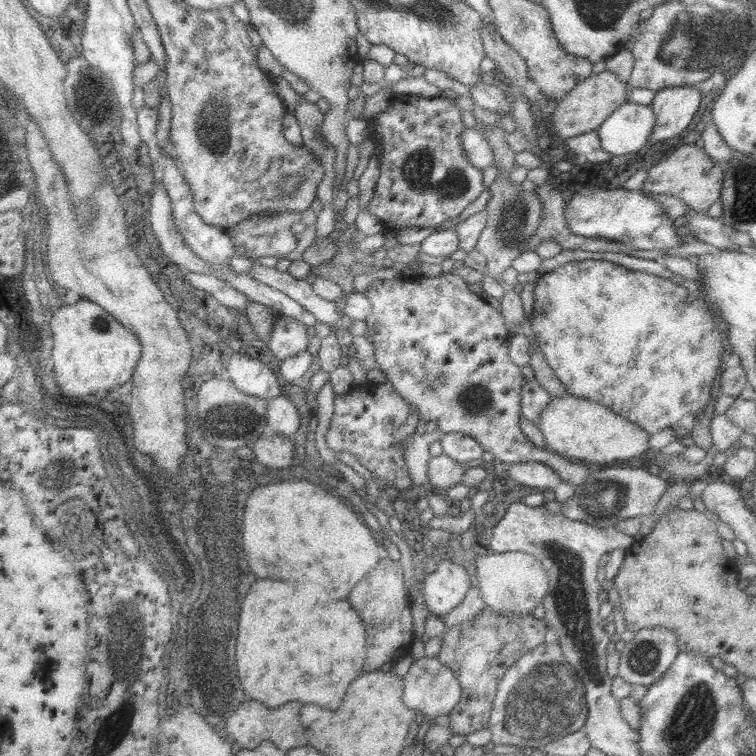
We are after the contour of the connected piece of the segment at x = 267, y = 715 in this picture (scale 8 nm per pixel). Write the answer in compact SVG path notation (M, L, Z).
M248 700L248 702L240 704L234 710L234 714L228 718L226 732L232 736L234 742L240 744L238 748L245 750L253 750L263 741L272 742L276 748L284 753L292 748L308 745L307 738L304 738L304 728L300 724L300 704L298 702L290 702L290 704L283 704L280 708L276 708L276 710L270 710L264 704Z

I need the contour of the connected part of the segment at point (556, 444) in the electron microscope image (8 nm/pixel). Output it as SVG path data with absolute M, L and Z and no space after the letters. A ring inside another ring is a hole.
M570 393L552 397L536 424L546 440L548 451L568 459L578 458L586 464L610 464L616 460L632 460L639 458L650 448L650 434L644 432L644 428L628 422L609 408L594 404L591 400L572 396Z

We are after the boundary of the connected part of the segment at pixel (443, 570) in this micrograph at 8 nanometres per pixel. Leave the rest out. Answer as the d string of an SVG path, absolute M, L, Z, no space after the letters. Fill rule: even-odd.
M458 558L438 563L436 570L422 581L420 591L431 616L441 617L456 608L472 587L470 578Z

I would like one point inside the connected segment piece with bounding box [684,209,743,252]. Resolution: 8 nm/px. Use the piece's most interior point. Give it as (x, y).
(706, 229)

